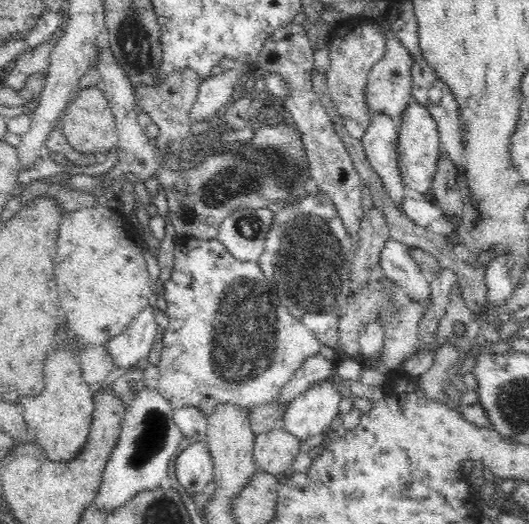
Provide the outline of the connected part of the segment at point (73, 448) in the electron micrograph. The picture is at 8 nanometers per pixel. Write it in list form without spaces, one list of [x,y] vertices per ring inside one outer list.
[[[58,349],[46,359],[45,387],[36,396],[16,399],[28,426],[28,435],[39,443],[51,461],[72,461],[88,441],[94,413],[94,391],[84,382],[78,355]]]

